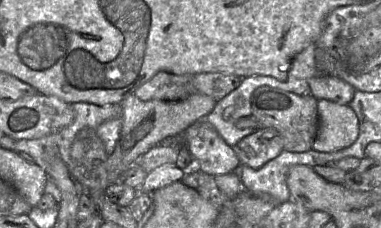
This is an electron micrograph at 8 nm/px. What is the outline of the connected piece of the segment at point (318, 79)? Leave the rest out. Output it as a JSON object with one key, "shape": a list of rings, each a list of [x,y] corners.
{"shape":[[[316,75],[308,81],[310,94],[317,100],[329,100],[340,105],[349,105],[356,90],[347,82],[325,75]]]}

